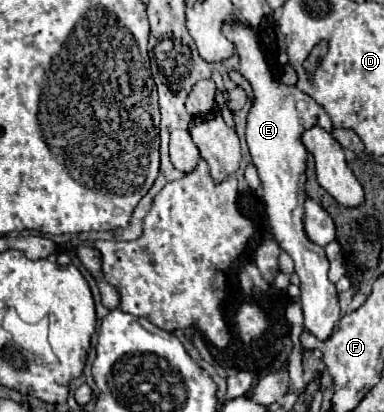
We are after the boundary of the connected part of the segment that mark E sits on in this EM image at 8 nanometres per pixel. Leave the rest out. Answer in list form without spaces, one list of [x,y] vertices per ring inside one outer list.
[[[224,22],[224,36],[234,42],[236,52],[240,56],[240,74],[250,82],[254,100],[246,120],[246,142],[252,154],[252,162],[258,168],[258,176],[264,186],[264,204],[268,214],[268,224],[278,240],[280,248],[286,250],[296,266],[296,274],[300,278],[300,301],[304,318],[304,326],[318,340],[328,340],[332,336],[334,324],[340,319],[338,293],[334,284],[328,280],[328,258],[322,246],[312,244],[302,226],[302,212],[306,200],[306,159],[308,152],[302,144],[302,132],[312,126],[332,126],[324,108],[318,106],[310,96],[300,92],[296,86],[288,86],[276,82],[270,74],[266,58],[260,50],[256,32],[240,22]]]

